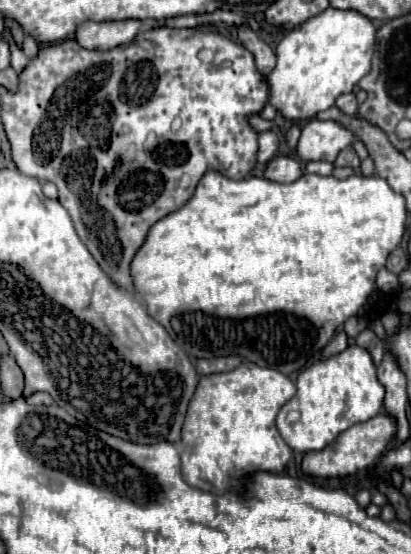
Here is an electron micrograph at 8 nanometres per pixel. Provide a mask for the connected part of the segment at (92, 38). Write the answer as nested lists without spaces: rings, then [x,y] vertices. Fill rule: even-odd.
[[[126,19],[126,21],[86,21],[76,29],[76,41],[86,49],[106,51],[124,43],[130,43],[136,33],[142,29],[142,21]]]

